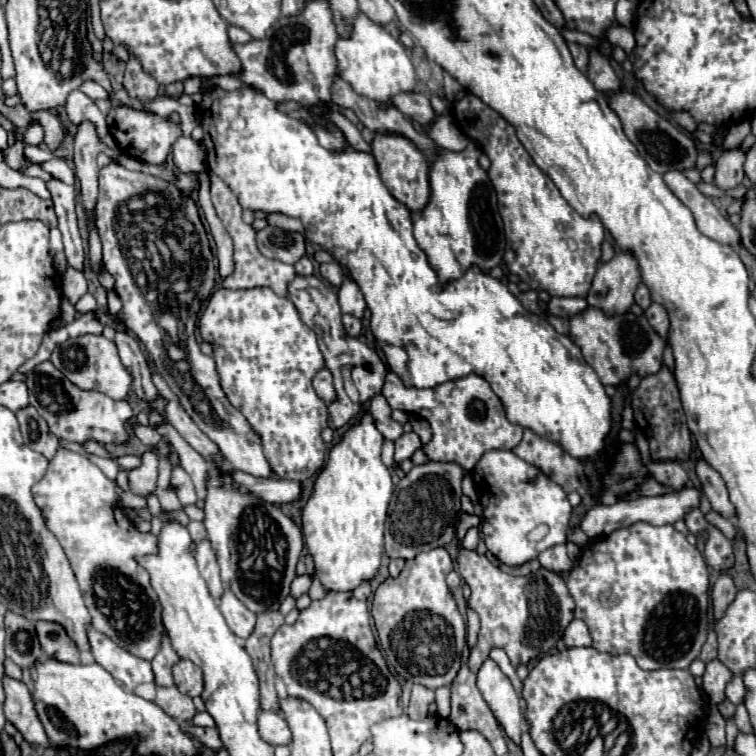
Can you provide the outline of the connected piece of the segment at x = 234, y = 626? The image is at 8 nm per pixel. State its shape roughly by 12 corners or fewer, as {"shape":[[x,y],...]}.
{"shape":[[228,588],[220,612],[238,638],[248,638],[256,626],[250,612]]}

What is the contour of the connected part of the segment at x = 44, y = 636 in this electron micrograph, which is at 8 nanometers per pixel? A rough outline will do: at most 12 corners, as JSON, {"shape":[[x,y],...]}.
{"shape":[[36,622],[46,656],[80,662],[76,644],[60,624]]}

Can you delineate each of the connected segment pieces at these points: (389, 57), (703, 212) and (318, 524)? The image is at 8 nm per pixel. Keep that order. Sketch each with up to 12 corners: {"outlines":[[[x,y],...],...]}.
{"outlines":[[[360,12],[334,48],[342,80],[380,104],[412,92],[406,48]],[[680,170],[664,182],[692,210],[696,226],[728,246],[738,230]],[[364,412],[302,510],[326,590],[372,580],[394,492]]]}

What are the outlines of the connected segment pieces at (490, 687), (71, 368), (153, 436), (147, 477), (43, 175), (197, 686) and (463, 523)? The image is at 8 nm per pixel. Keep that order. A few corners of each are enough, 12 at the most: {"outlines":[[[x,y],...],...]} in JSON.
{"outlines":[[[486,660],[478,690],[514,744],[520,744],[518,696],[498,664]],[[102,334],[66,340],[50,362],[78,388],[126,398],[132,374]],[[136,424],[136,436],[148,448],[158,448],[162,436],[154,428]],[[146,452],[128,478],[130,492],[148,498],[156,492],[158,458]],[[29,162],[19,171],[26,176],[39,177],[48,181],[52,176],[39,164]],[[190,660],[174,668],[174,682],[186,696],[200,696],[204,690],[202,670]],[[462,514],[458,538],[462,540],[470,526],[478,526],[480,518]]]}

